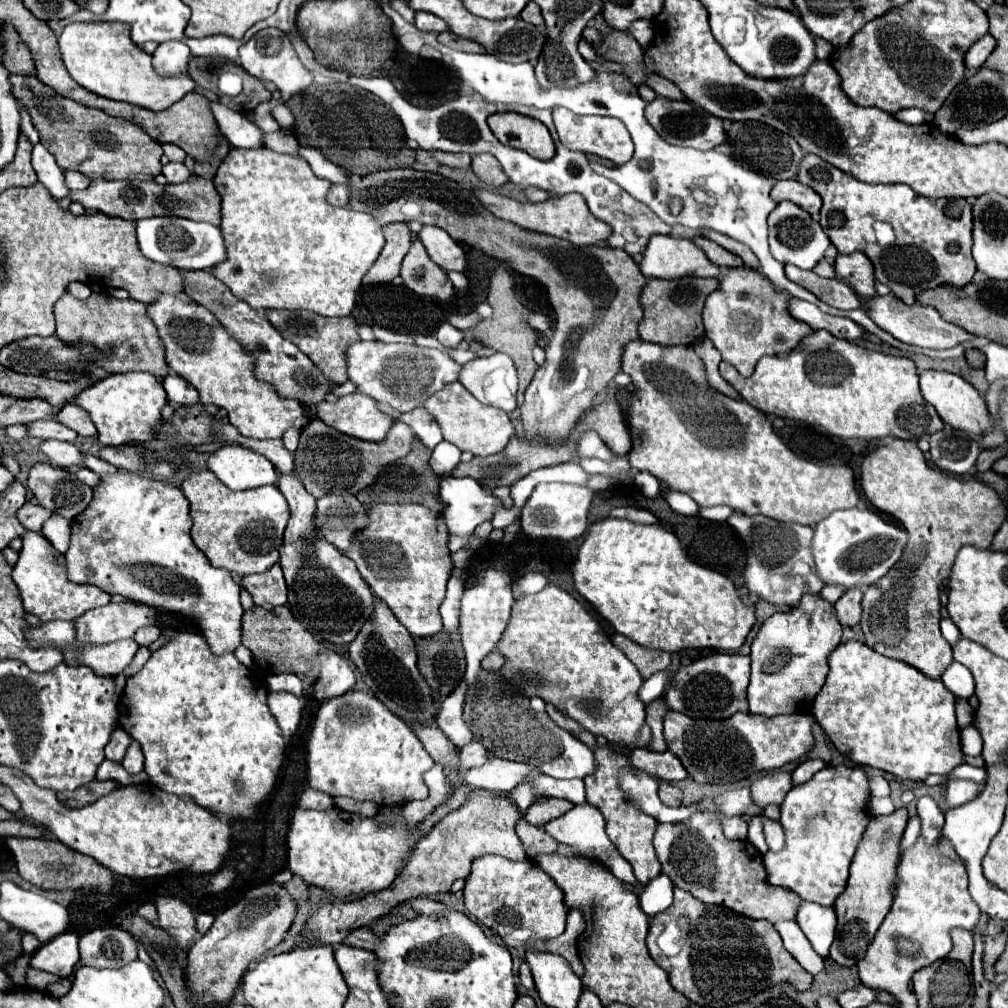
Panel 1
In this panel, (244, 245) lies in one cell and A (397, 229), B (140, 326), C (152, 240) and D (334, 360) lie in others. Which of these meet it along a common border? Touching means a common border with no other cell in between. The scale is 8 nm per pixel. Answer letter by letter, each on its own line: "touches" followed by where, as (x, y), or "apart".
A: touches (376, 257)
B: apart
C: touches (224, 246)
D: touches (306, 310)

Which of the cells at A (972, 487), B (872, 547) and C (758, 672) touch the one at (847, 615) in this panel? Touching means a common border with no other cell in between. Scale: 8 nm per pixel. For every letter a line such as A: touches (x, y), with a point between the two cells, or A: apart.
A: touches (861, 606)
B: touches (855, 586)
C: touches (836, 615)

